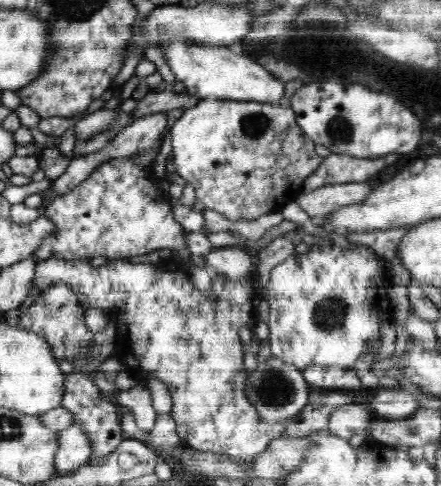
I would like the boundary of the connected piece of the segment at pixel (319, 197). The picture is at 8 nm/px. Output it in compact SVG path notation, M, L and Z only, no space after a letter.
M347 182L321 186L313 192L303 192L295 201L310 217L319 218L337 212L341 206L365 202L369 192L371 186L365 182Z

